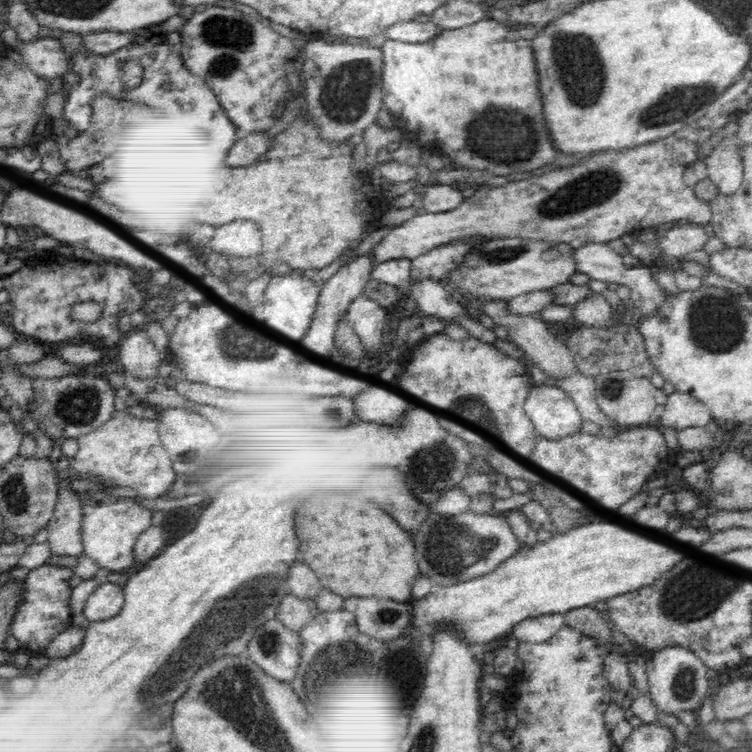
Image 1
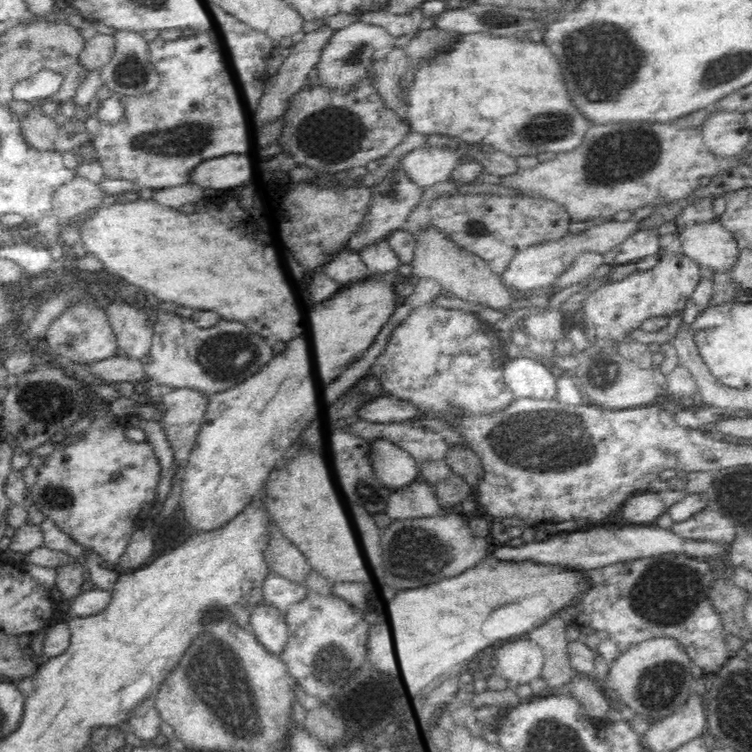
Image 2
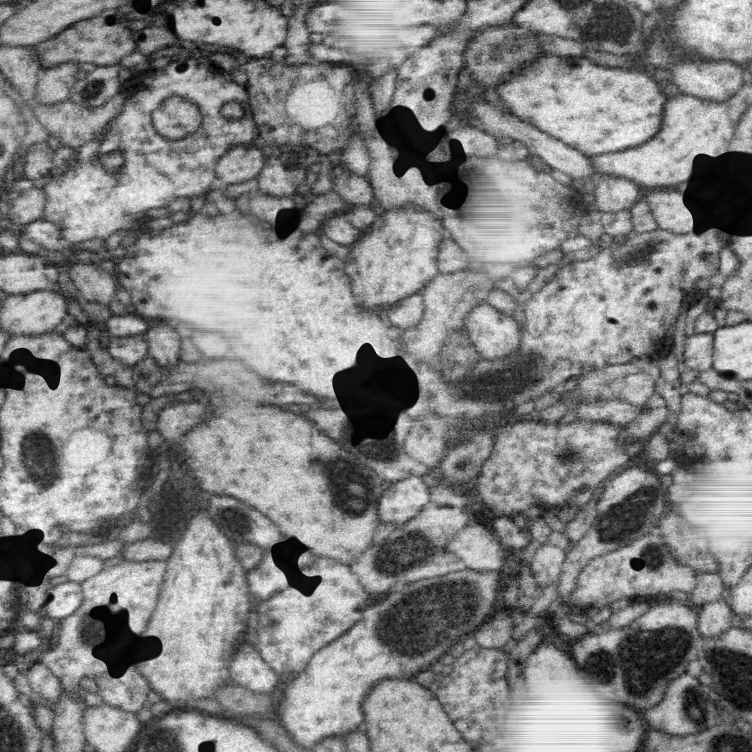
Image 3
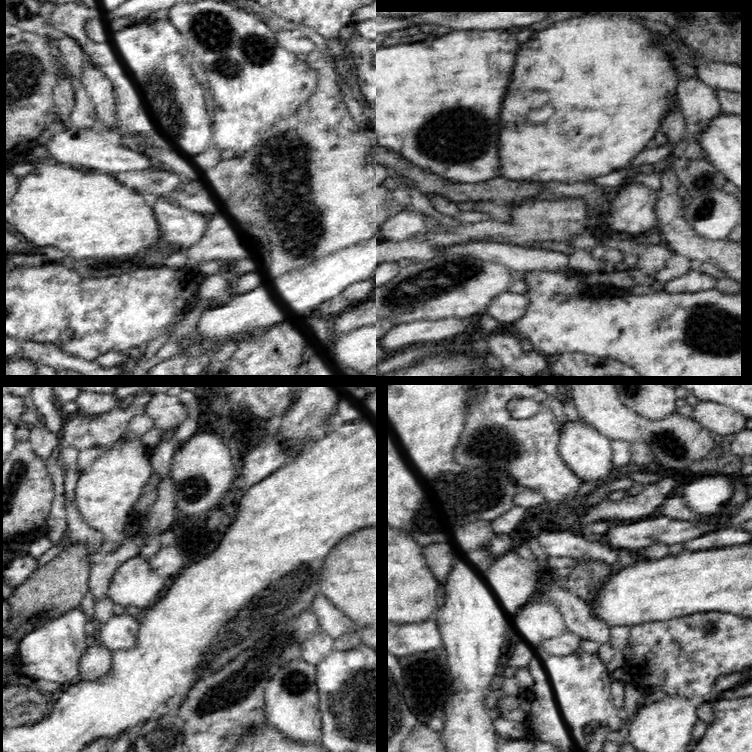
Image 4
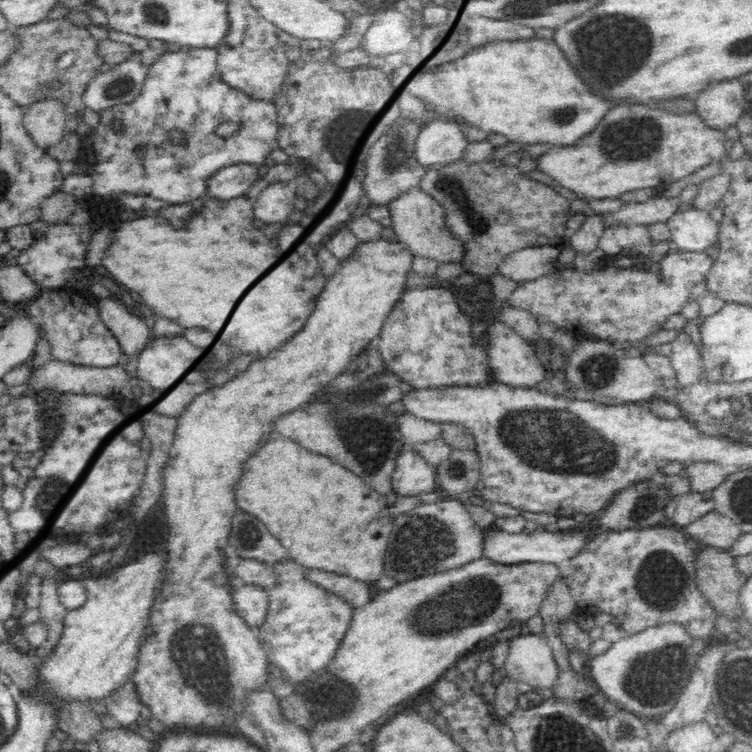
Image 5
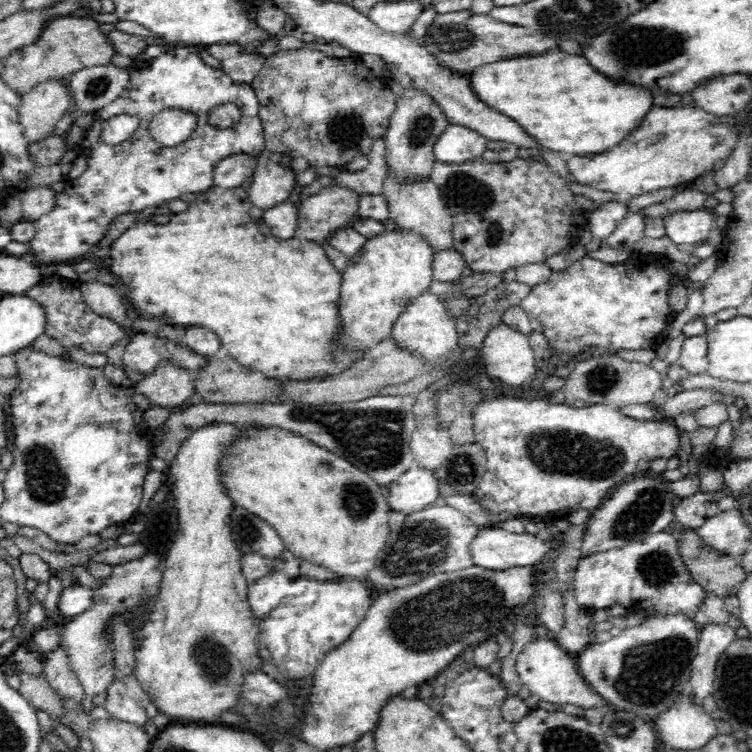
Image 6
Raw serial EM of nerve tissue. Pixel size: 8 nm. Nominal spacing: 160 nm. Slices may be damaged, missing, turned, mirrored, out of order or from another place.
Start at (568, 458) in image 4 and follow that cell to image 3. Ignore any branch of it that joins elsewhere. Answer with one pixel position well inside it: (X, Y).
(493, 334)

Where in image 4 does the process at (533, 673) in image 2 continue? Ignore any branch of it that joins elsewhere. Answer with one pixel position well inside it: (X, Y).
(538, 620)

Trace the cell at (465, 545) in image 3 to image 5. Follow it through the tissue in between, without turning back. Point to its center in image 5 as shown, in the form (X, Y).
(541, 547)

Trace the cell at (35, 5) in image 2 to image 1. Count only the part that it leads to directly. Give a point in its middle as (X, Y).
(46, 56)

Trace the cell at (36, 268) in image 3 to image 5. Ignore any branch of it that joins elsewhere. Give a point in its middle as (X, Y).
(13, 286)

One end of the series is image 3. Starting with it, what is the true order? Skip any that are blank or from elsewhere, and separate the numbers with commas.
3, 6, 5, 2, 1, 4

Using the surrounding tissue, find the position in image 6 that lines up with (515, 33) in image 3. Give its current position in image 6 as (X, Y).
(515, 33)

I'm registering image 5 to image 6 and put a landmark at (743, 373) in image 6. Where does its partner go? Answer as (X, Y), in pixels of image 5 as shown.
(740, 371)

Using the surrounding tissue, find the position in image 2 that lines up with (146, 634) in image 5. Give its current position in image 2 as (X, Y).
(162, 640)

